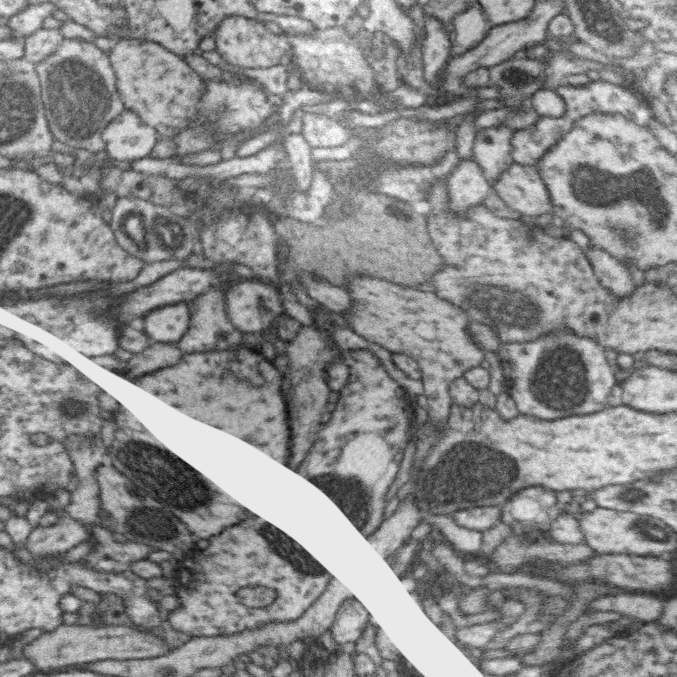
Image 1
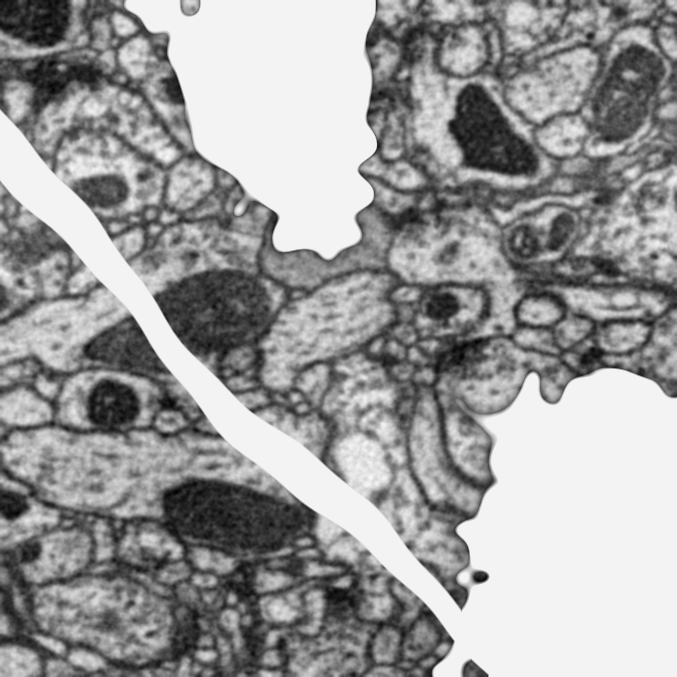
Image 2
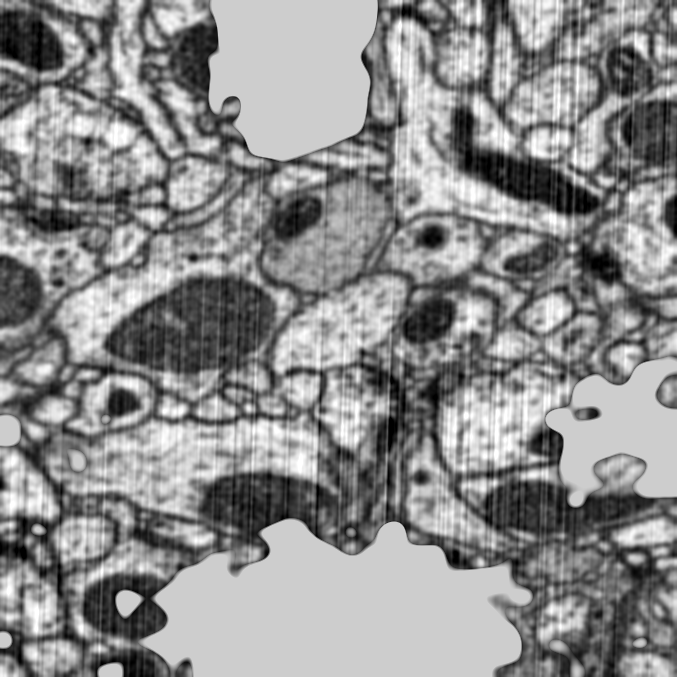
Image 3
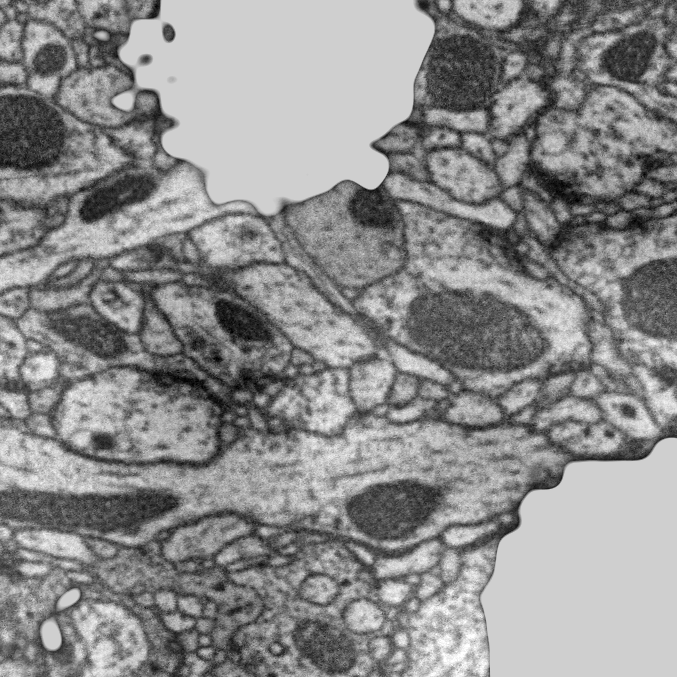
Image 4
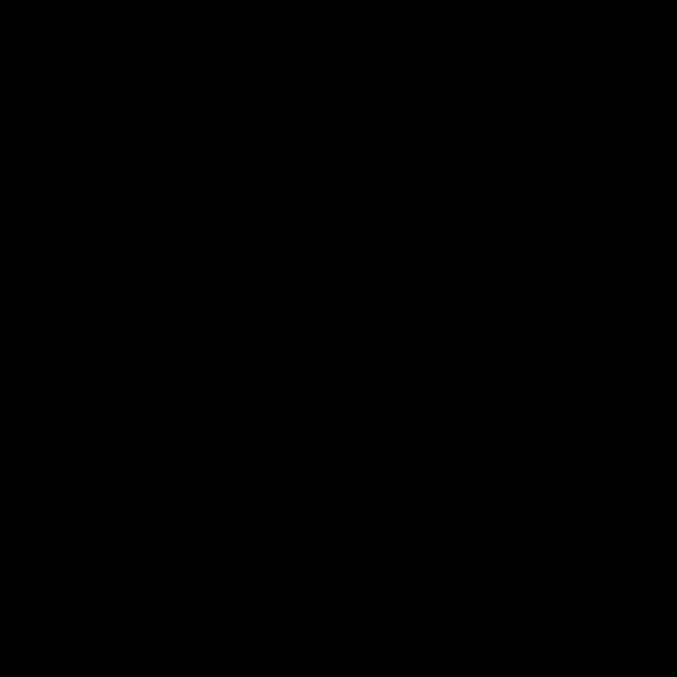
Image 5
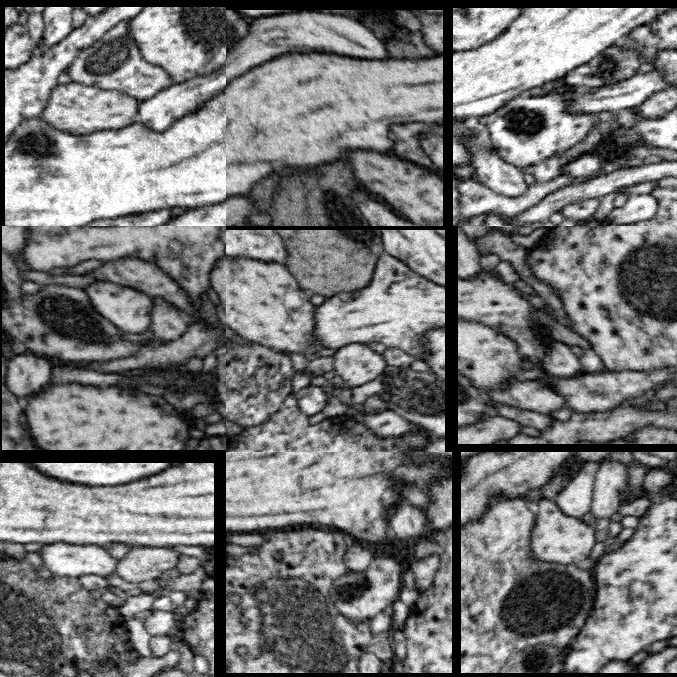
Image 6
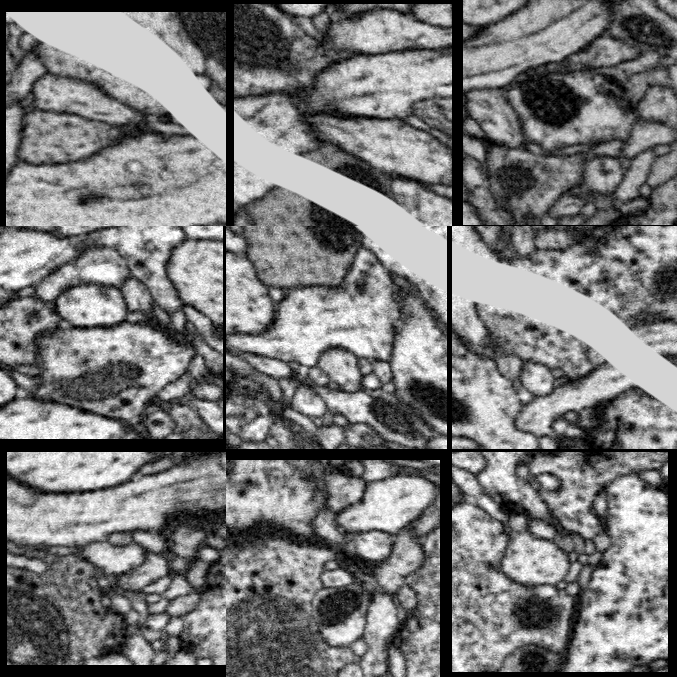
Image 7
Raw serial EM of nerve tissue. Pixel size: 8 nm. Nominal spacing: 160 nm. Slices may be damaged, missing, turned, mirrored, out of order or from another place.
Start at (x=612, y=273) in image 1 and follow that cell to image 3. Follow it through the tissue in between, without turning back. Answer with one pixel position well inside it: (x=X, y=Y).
(x=126, y=238)

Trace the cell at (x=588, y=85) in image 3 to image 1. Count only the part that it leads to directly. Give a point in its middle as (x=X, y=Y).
(x=161, y=85)

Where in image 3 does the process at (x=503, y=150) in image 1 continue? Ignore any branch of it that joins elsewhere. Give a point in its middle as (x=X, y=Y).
(x=126, y=48)

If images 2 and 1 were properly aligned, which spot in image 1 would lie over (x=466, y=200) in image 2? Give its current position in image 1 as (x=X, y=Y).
(x=226, y=189)

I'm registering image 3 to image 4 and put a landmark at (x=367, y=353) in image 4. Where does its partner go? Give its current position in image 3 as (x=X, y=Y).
(x=309, y=353)

